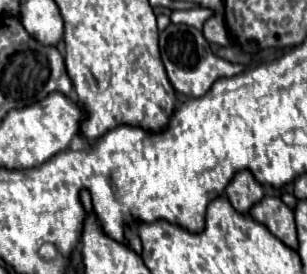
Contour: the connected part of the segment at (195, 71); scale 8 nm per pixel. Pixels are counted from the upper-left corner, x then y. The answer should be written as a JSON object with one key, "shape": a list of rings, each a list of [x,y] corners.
{"shape":[[[168,24],[166,30],[160,32],[160,56],[168,74],[170,84],[174,86],[174,90],[186,94],[186,96],[204,96],[210,86],[214,84],[214,80],[222,78],[222,76],[232,76],[242,72],[244,68],[240,64],[230,64],[218,56],[214,56],[210,52],[208,40],[202,36],[200,30],[184,26],[184,24]]]}

